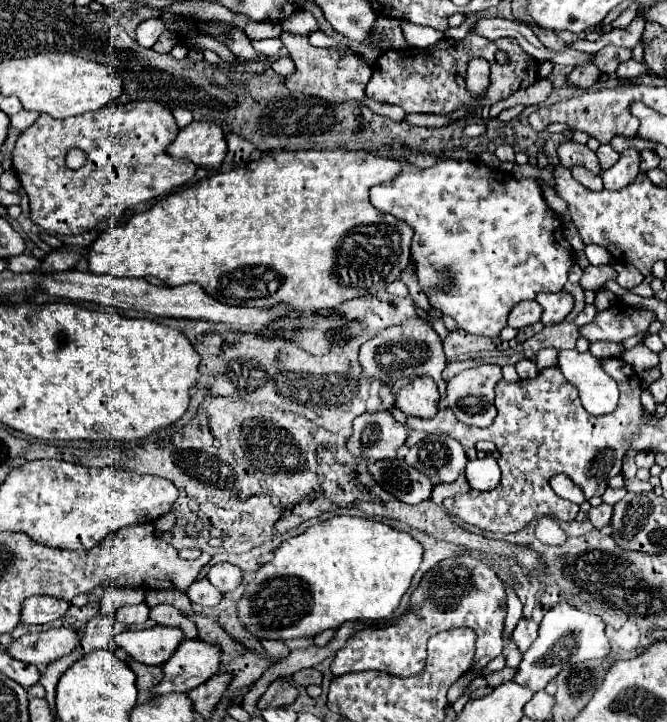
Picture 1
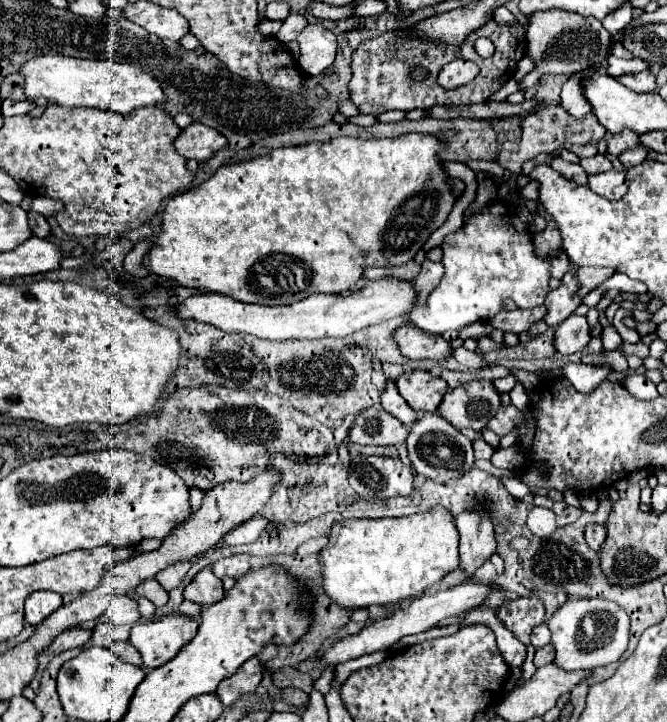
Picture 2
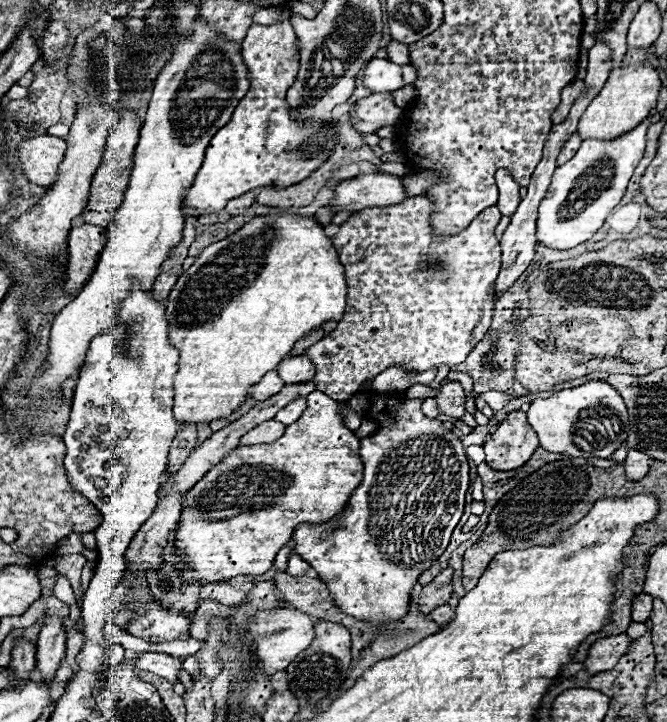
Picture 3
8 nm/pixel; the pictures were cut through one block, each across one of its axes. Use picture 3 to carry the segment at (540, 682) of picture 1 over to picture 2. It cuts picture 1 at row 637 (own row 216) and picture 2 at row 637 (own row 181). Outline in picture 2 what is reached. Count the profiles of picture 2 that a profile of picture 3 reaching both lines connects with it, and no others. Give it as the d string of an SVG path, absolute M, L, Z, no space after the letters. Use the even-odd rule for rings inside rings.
M582 598L572 600L560 606L550 618L552 646L556 650L554 664L564 670L594 670L598 666L606 666L618 662L620 656L628 648L630 638L630 618L626 612L610 602L598 598Z

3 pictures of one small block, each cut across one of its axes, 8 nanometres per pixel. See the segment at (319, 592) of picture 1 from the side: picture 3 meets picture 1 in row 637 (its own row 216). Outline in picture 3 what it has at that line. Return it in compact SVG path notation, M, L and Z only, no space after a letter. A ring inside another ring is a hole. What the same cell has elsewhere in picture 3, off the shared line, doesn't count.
M272 208L274 212L264 216L254 216L250 222L246 222L240 230L226 236L220 242L214 242L202 250L202 254L196 258L196 262L178 278L176 286L172 288L168 296L168 308L166 308L166 320L170 324L170 342L180 350L180 370L174 378L174 418L178 424L210 424L212 420L230 416L244 400L252 384L256 384L266 372L274 370L276 364L294 348L294 344L310 334L316 328L322 328L326 322L338 322L342 320L344 308L346 308L346 282L344 282L344 268L340 266L338 252L332 246L330 238L324 234L324 226L318 224L314 218L292 214L290 210Z

